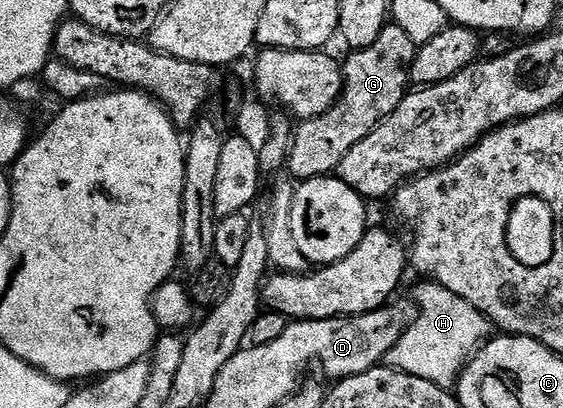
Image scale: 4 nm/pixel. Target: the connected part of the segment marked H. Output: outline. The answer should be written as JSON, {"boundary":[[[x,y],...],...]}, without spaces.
{"boundary":[[[421,282],[417,288],[417,317],[411,320],[399,342],[385,355],[390,368],[423,378],[440,388],[452,389],[473,355],[494,335],[495,326],[471,302],[451,294],[442,284]]]}

